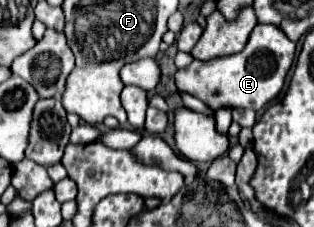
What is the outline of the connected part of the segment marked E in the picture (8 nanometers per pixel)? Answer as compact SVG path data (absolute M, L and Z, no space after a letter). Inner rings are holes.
M256 25L242 53L220 57L208 63L192 61L188 67L176 71L176 87L180 93L188 93L204 101L214 111L220 107L242 107L260 111L280 95L286 75L294 63L294 53L296 45L278 27Z

